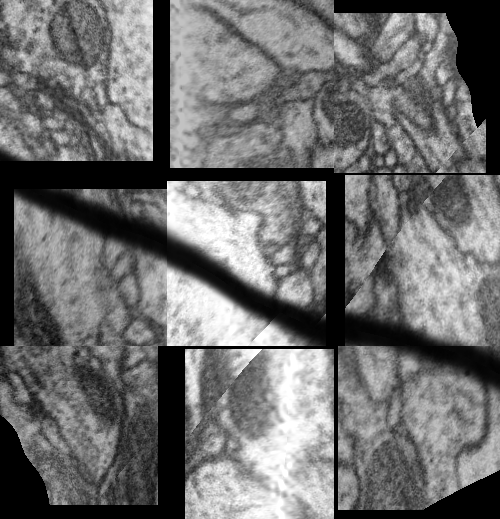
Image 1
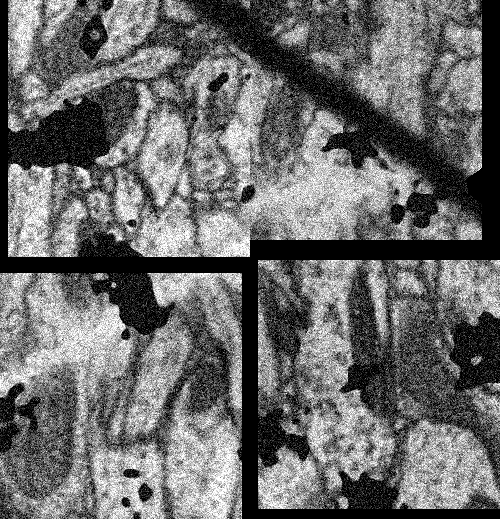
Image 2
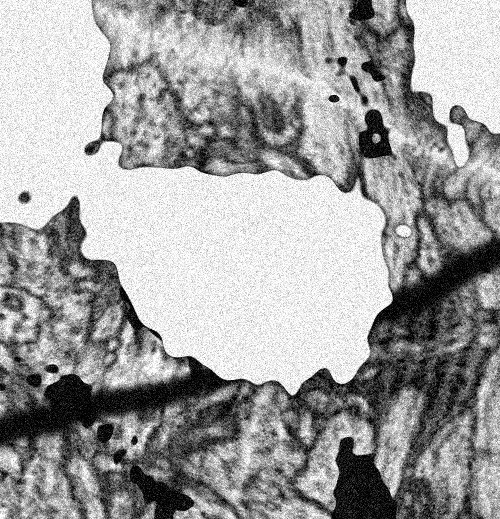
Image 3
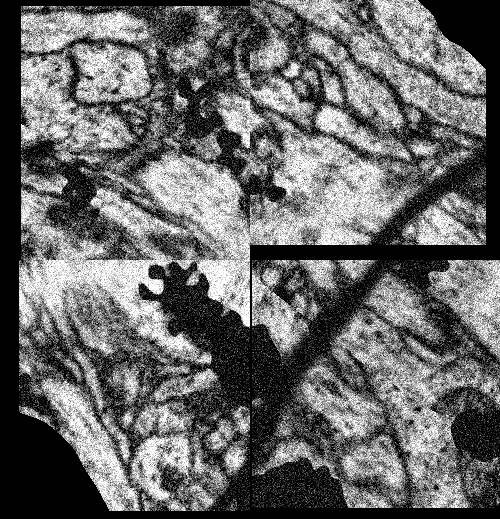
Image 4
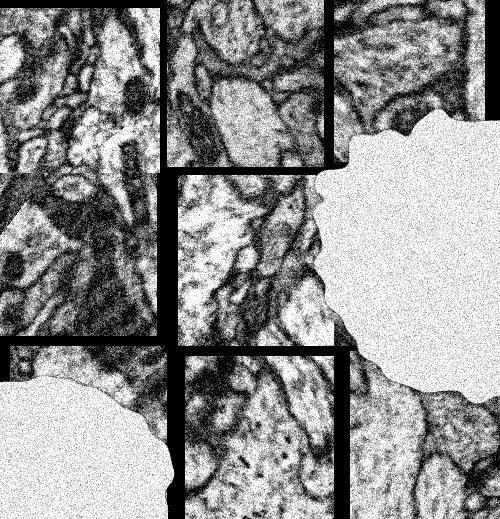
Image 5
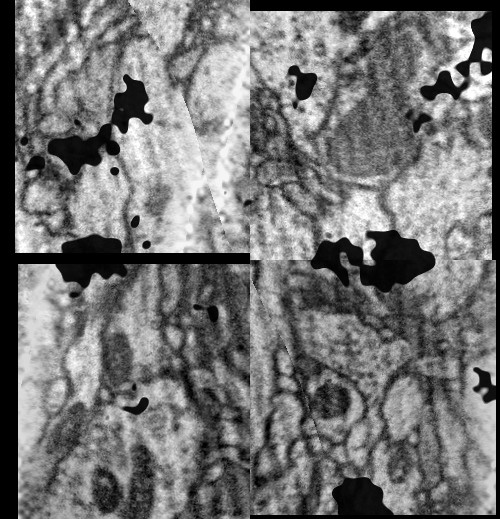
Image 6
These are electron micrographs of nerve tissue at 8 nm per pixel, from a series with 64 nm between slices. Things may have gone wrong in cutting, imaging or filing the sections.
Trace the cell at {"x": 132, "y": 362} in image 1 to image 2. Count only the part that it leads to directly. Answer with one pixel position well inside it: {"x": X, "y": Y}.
{"x": 410, "y": 284}

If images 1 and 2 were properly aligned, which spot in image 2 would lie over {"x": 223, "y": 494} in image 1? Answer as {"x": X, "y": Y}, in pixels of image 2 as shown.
{"x": 427, "y": 464}

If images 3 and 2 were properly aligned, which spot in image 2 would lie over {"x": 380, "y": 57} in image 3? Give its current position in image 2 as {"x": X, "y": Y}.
{"x": 82, "y": 478}

